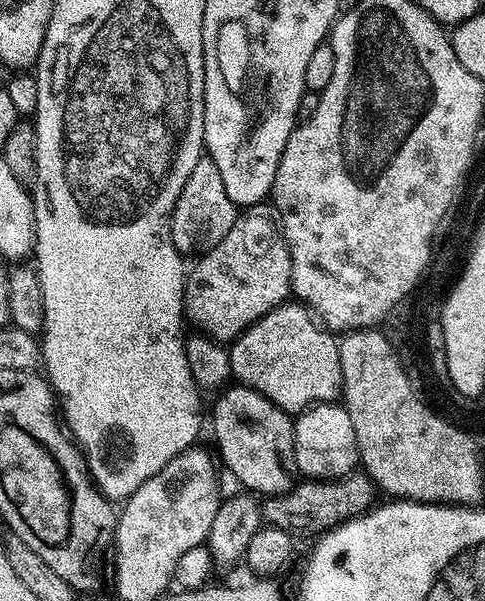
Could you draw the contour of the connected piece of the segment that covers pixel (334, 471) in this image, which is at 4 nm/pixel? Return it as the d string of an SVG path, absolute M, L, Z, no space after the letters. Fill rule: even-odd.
M323 403L312 405L305 413L297 414L294 423L294 463L295 466L300 467L300 473L302 469L301 476L303 478L316 481L337 481L359 468L356 431L352 431L352 419L348 415L345 404Z

